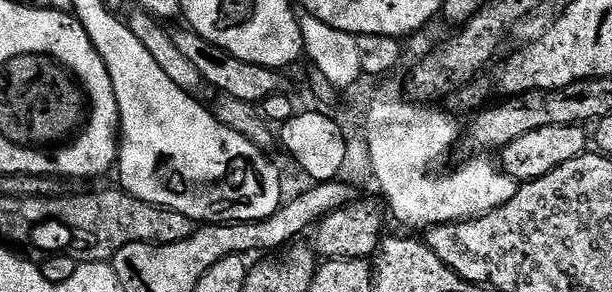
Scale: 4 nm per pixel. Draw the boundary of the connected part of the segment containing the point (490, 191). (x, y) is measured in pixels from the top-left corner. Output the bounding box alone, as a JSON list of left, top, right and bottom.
[366,97,521,229]

